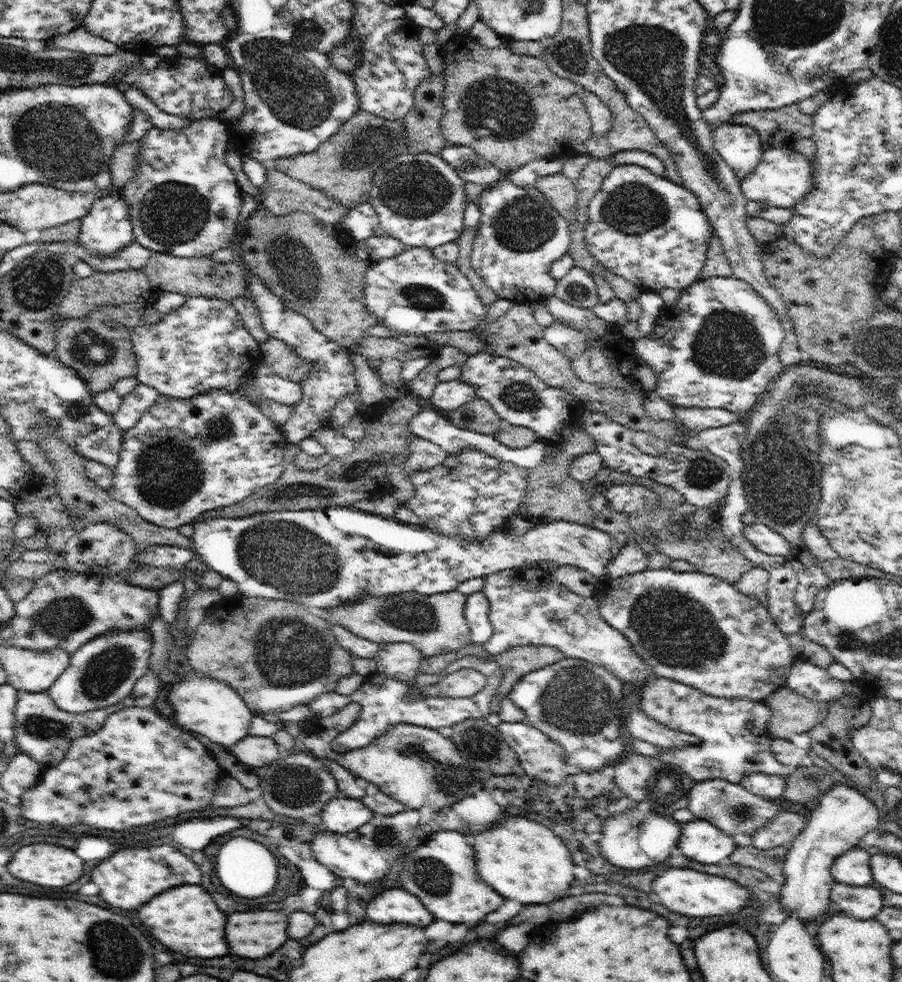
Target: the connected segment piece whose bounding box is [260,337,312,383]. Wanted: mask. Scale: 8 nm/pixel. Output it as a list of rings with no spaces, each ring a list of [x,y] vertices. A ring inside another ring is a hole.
[[[269,337],[260,344],[261,362],[266,363],[285,380],[302,383],[312,369],[311,362],[299,357],[283,340]]]

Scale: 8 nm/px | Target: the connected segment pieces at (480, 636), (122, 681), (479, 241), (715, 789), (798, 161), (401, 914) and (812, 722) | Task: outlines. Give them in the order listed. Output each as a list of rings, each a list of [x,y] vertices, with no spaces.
[[[482,591],[467,595],[464,616],[472,635],[471,643],[484,644],[493,635],[493,626],[489,619],[489,600]]]
[[[139,626],[138,628],[132,629],[132,632],[128,632],[128,630],[118,630],[114,631],[114,633],[102,634],[101,636],[94,638],[94,640],[89,640],[84,646],[80,647],[78,650],[76,650],[76,652],[73,652],[71,654],[70,664],[68,665],[68,668],[66,668],[63,674],[55,680],[55,683],[47,690],[47,693],[52,697],[52,700],[54,700],[56,706],[70,713],[86,713],[100,709],[102,707],[118,704],[118,702],[131,694],[134,683],[140,679],[141,676],[144,676],[144,674],[146,674],[146,671],[150,670],[149,660],[152,645],[153,642],[151,636],[149,635],[148,626]]]
[[[505,177],[484,186],[484,191],[476,199],[476,203],[479,206],[480,217],[470,264],[482,278],[482,282],[492,289],[499,299],[516,304],[543,303],[553,296],[557,281],[550,276],[550,268],[556,260],[568,253],[571,244],[568,220],[555,210],[535,185],[518,186]]]
[[[713,779],[696,784],[690,789],[687,808],[695,818],[708,820],[714,826],[720,826],[726,834],[747,834],[752,838],[753,834],[770,819],[773,819],[780,811],[778,802],[774,799],[762,798],[746,790],[740,783],[734,784],[724,780]]]
[[[790,146],[765,149],[755,171],[740,180],[741,191],[748,201],[766,202],[770,206],[792,208],[809,194],[813,186],[813,162]]]
[[[402,888],[386,890],[378,894],[370,904],[366,916],[382,924],[410,924],[410,926],[428,926],[434,922],[430,912],[422,902]]]
[[[786,685],[769,694],[763,702],[770,708],[769,734],[772,738],[789,740],[792,734],[810,732],[827,718],[830,703],[814,702],[796,694]]]

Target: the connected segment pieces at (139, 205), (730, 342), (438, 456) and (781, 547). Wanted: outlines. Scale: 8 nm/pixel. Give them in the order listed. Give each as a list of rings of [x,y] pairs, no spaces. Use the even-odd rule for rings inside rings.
[[[220,117],[193,120],[183,129],[162,130],[152,126],[146,131],[141,138],[143,147],[139,152],[136,176],[118,190],[130,211],[134,242],[152,252],[172,254],[178,258],[199,258],[227,248],[237,239],[237,222],[244,192],[240,189],[232,170],[226,165],[230,137],[229,126]]]
[[[714,276],[708,279],[697,279],[690,287],[682,289],[678,301],[674,305],[664,305],[657,323],[654,325],[650,334],[633,340],[636,352],[640,358],[647,362],[652,368],[652,372],[656,374],[658,384],[656,386],[656,394],[659,394],[664,400],[672,406],[681,406],[682,408],[717,408],[726,409],[731,413],[737,414],[744,421],[750,415],[750,412],[762,401],[762,398],[770,390],[772,383],[779,377],[783,370],[783,364],[779,357],[779,350],[782,341],[785,339],[786,330],[783,323],[780,322],[774,308],[758,296],[756,289],[750,288],[750,284],[744,280],[736,280],[733,277]]]
[[[416,435],[409,440],[409,449],[409,458],[405,463],[408,476],[434,465],[441,465],[449,455],[441,446]]]
[[[754,523],[743,526],[744,536],[760,551],[766,554],[791,556],[791,544],[766,524]]]

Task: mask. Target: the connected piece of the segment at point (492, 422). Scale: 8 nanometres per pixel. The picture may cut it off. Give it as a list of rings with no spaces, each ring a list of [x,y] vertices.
[[[478,396],[472,402],[444,414],[454,426],[482,434],[494,435],[504,425],[504,420],[494,412],[490,404]]]

